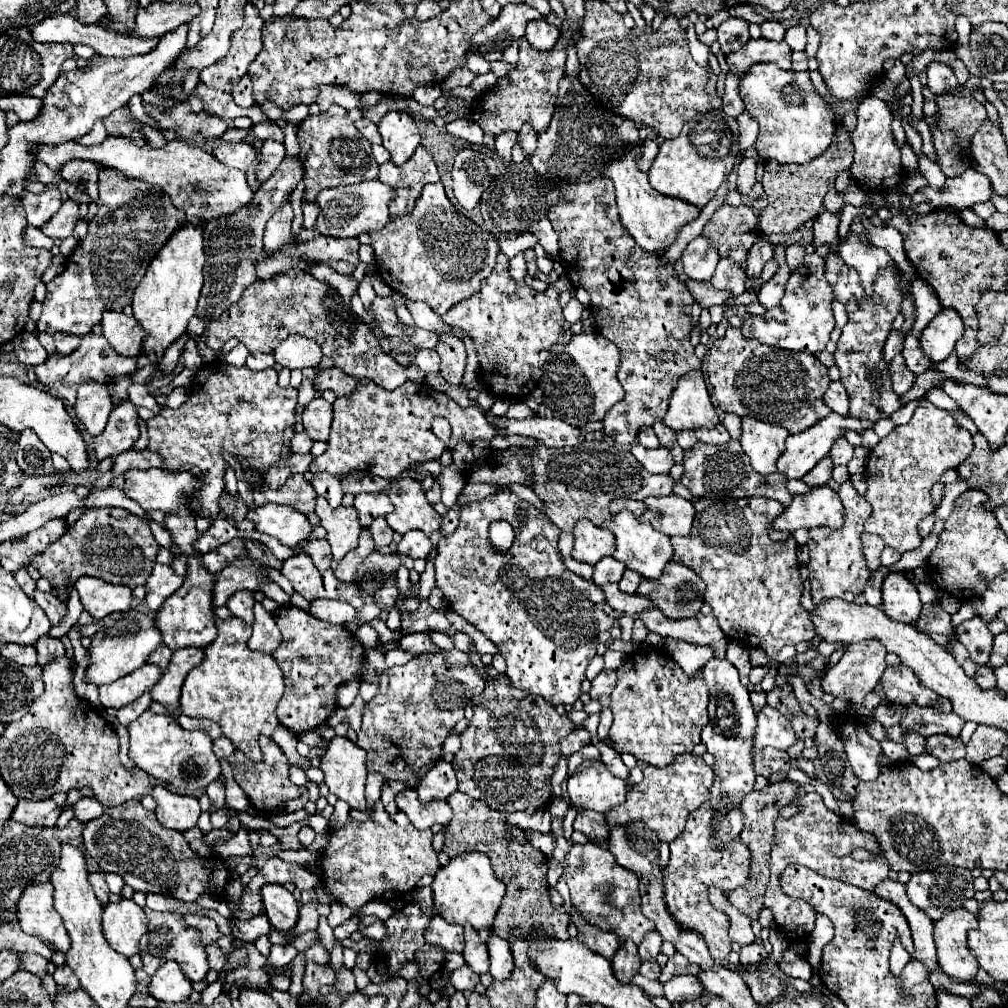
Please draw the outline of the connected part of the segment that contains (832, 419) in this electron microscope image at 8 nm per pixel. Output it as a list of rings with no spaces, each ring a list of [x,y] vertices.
[[[831,413],[825,419],[821,419],[817,425],[809,427],[807,431],[801,431],[797,435],[789,435],[787,437],[787,449],[785,453],[779,457],[777,461],[777,471],[785,473],[789,479],[801,479],[809,469],[813,469],[813,465],[817,465],[817,461],[821,461],[825,455],[829,455],[833,443],[845,435],[845,431],[855,431],[855,433],[865,433],[867,429],[871,429],[875,423],[873,421],[865,421],[865,419],[857,419],[851,415],[837,415]]]

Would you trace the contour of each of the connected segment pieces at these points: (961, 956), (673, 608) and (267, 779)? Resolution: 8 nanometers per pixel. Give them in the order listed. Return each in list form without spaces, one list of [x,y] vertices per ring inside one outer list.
[[[953,909],[935,923],[939,967],[955,981],[973,983],[979,963],[967,945],[967,931],[977,927],[977,917],[967,909]]]
[[[669,563],[661,581],[641,581],[639,593],[653,597],[657,609],[667,617],[693,617],[703,605],[705,583],[697,573],[681,563]]]
[[[265,735],[259,737],[259,745],[261,745],[261,751],[263,751],[263,759],[261,759],[261,761],[255,763],[255,761],[247,759],[245,753],[235,751],[235,753],[229,757],[229,763],[231,763],[231,767],[233,767],[233,773],[235,773],[235,779],[237,779],[239,787],[247,793],[247,797],[249,797],[249,801],[255,805],[255,809],[257,809],[257,811],[271,811],[271,809],[275,809],[279,803],[299,797],[299,787],[295,787],[295,785],[289,781],[287,757],[285,757],[283,751],[279,749],[279,745],[277,745],[275,741],[271,741],[269,737],[265,737]]]

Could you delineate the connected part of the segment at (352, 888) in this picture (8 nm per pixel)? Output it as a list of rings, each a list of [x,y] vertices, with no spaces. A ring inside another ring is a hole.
[[[381,801],[371,809],[367,821],[353,821],[339,829],[329,829],[327,845],[321,855],[321,879],[327,891],[335,901],[351,907],[353,911],[361,909],[371,899],[401,899],[423,875],[435,875],[439,871],[437,853],[431,847],[433,833],[431,829],[415,829],[405,813],[389,815]]]

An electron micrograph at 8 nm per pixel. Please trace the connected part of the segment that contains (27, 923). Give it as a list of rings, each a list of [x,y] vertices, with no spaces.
[[[33,883],[29,885],[19,903],[19,923],[27,935],[41,939],[51,951],[67,953],[71,947],[69,935],[65,933],[63,921],[53,907],[53,885]]]

